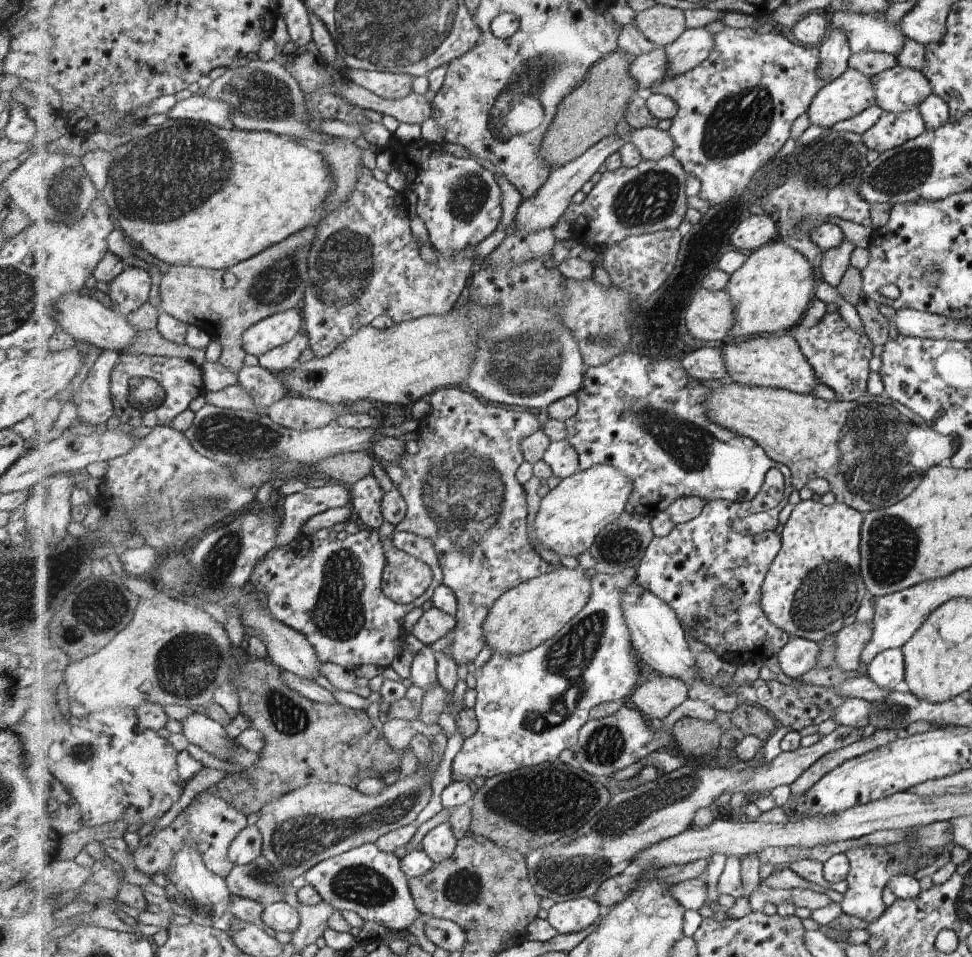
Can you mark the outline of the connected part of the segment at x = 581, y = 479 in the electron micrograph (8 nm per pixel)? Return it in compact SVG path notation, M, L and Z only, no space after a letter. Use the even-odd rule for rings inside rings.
M613 464L593 468L564 478L541 499L534 519L534 532L544 547L560 556L579 556L590 550L597 536L626 511L633 494L633 480Z

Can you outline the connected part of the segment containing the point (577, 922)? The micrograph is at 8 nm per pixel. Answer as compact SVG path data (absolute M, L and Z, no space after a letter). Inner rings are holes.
M589 897L561 901L547 911L547 919L561 934L581 932L601 919L602 907Z

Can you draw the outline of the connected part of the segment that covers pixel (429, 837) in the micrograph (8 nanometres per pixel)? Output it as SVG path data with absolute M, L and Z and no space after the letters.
M445 822L431 829L422 840L424 851L439 864L449 860L457 850L458 838L451 824Z

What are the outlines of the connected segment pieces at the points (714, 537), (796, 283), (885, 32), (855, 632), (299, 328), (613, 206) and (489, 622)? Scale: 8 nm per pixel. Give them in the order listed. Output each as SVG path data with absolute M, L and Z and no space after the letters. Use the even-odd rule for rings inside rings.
M778 469L769 470L764 482L764 487L754 497L742 500L717 499L708 501L703 512L693 520L676 525L675 530L664 537L654 537L647 547L645 556L638 567L636 582L645 590L660 596L675 612L681 621L681 626L689 636L695 636L711 651L722 657L727 662L741 666L753 662L759 664L763 658L771 658L773 654L779 654L782 648L789 642L789 635L785 630L773 624L765 614L762 598L764 580L768 576L769 569L783 546L782 534L775 531L765 531L756 535L744 535L733 532L735 517L745 517L753 513L768 511L775 508L784 500L786 482L784 474ZM719 588L735 590L741 596L741 604L737 612L729 612L727 616L718 616L713 608L713 598Z
M779 238L748 253L744 266L731 275L726 288L737 306L737 324L733 326L729 340L757 334L792 332L815 300L819 277L820 273L816 272L804 253Z
M884 11L881 14L836 12L831 28L847 33L853 53L881 51L895 57L906 38L899 32L897 23L887 22Z
M860 621L846 624L837 633L837 658L835 664L841 670L847 672L863 671L864 666L861 660L869 642L873 638L873 624L861 623Z
M297 309L281 312L254 324L244 332L242 350L253 356L265 353L291 342L296 336L305 332L304 318Z
M674 156L663 160L650 161L643 159L637 166L627 167L625 164L617 170L606 170L600 180L593 186L580 204L571 203L563 219L569 222L573 238L591 249L604 251L615 248L631 236L643 236L654 232L679 228L685 220L685 212L689 205L688 172L680 160Z
M562 567L556 571L535 577L527 582L510 588L497 602L491 607L489 616L485 619L485 645L494 653L517 655L523 654L545 644L547 640L557 636L577 614L587 606L592 599L592 577L585 574L585 569Z

